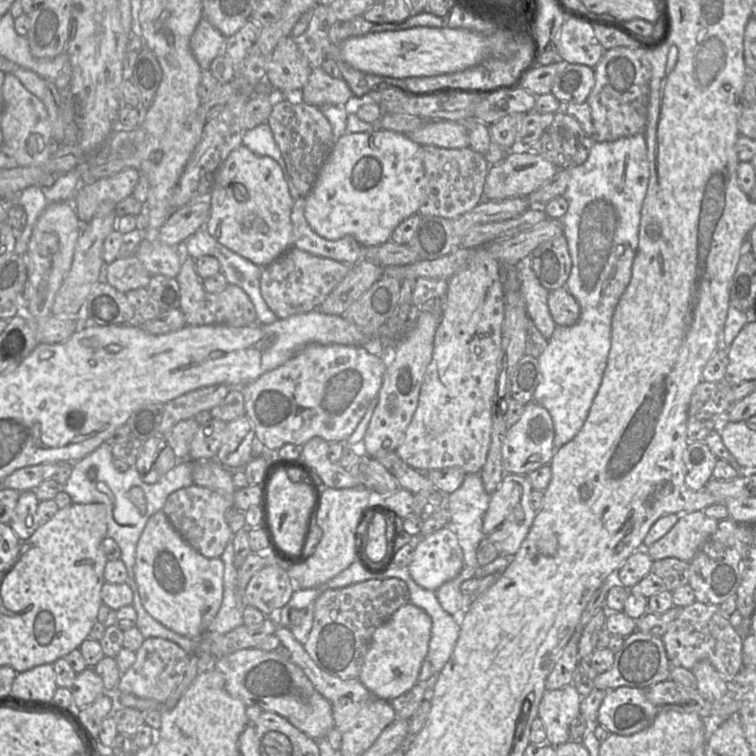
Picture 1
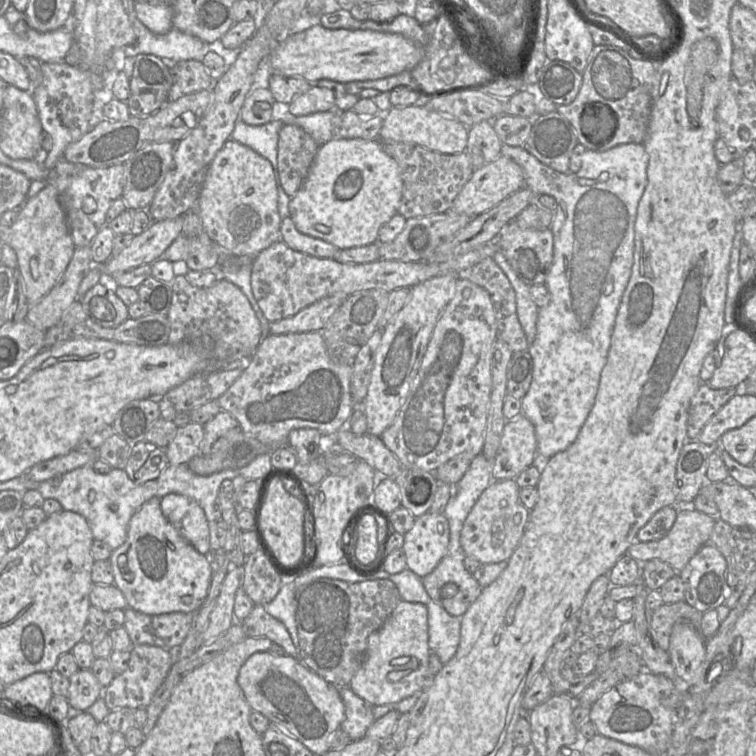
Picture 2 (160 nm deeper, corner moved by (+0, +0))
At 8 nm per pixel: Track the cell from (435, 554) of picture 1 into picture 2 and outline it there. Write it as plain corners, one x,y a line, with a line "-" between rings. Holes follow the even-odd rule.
428,511
417,517
413,527
404,534
402,549
407,568
421,578
432,572
447,554
449,533
444,515

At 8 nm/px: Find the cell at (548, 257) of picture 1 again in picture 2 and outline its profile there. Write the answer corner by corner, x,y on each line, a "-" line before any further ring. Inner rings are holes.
511,220
493,242
525,284
545,283
553,261
554,239
550,229
522,229

